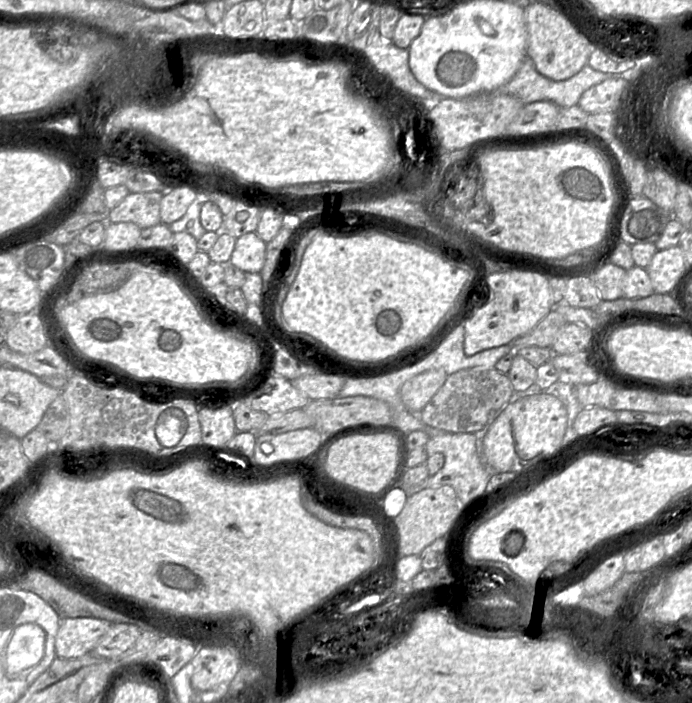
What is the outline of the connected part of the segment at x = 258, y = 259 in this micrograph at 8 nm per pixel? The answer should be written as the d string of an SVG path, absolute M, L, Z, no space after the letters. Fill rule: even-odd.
M255 232L236 239L229 264L244 273L260 273L265 261L266 243Z

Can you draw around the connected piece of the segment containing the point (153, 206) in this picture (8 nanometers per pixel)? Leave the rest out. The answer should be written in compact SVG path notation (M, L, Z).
M163 192L129 193L110 210L108 222L133 222L141 229L161 223L160 202Z

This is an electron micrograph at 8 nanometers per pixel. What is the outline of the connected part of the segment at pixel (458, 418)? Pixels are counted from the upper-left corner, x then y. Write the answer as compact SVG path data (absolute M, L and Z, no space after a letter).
M495 367L465 368L447 375L443 385L418 414L424 423L443 431L477 432L493 418L497 410L510 401L512 394L513 387L507 374Z

